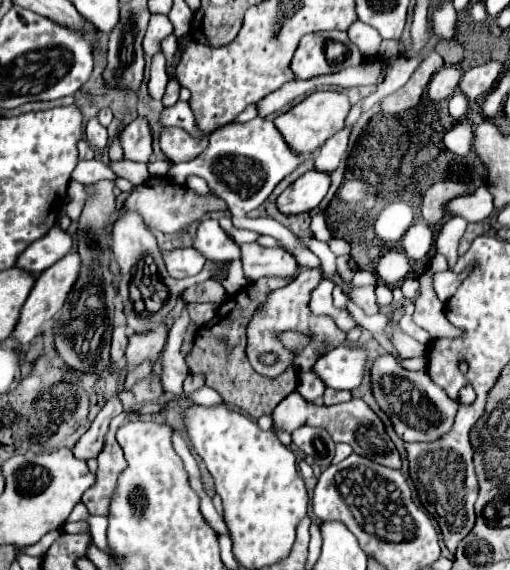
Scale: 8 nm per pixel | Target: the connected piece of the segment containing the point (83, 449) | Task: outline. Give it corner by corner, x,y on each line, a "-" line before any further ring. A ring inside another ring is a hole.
114,395
114,397
106,403
106,407
96,415
94,423
90,425
90,429
80,437
80,441
78,441
76,447
74,447
74,455
76,455
76,457
84,457
86,461
92,459
92,457
98,457
98,453
100,453
102,447
104,447
104,435
106,435
106,431
108,431
108,425
110,425
110,421
112,421
118,413
122,413
122,405
120,405
118,395

